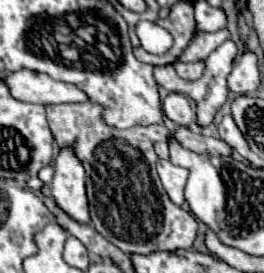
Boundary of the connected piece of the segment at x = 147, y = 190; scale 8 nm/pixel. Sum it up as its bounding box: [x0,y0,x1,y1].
[46,102,198,254]

